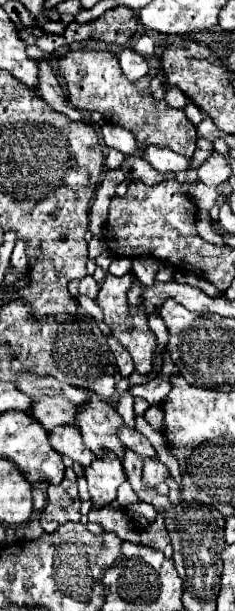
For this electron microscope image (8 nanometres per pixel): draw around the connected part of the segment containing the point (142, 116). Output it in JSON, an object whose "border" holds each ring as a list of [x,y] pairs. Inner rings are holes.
{"border":[[[97,50],[69,52],[57,60],[57,66],[65,78],[69,102],[77,110],[101,112],[105,122],[131,130],[139,144],[155,144],[183,156],[193,156],[197,144],[197,128],[187,120],[183,110],[175,110],[167,102],[155,100],[149,94],[149,76],[145,76],[143,82],[129,82],[119,66],[117,56]]]}

